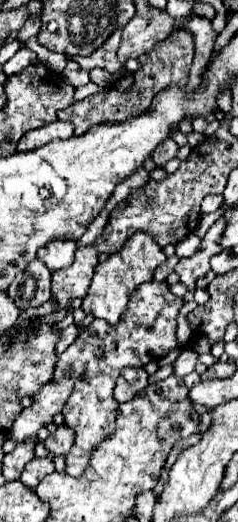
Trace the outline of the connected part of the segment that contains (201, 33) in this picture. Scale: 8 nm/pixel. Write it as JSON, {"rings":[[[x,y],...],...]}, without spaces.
{"rings":[[[189,19],[185,29],[193,35],[193,41],[195,41],[195,57],[193,57],[193,63],[191,63],[189,83],[187,83],[185,89],[187,94],[190,94],[195,93],[197,91],[195,87],[199,87],[199,83],[201,83],[201,73],[211,59],[213,45],[215,45],[215,39],[217,39],[219,33],[213,31],[211,21],[207,21],[207,19]]]}

